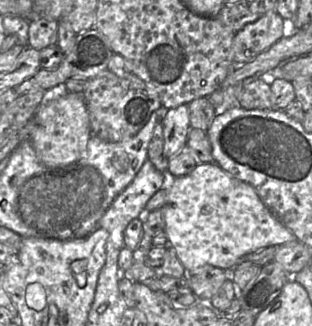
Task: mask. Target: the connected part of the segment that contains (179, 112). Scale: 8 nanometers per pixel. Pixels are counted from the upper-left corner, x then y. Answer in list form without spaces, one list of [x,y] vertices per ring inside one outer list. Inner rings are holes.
[[[188,104],[169,109],[162,121],[163,153],[167,159],[176,155],[186,144],[190,130]]]

